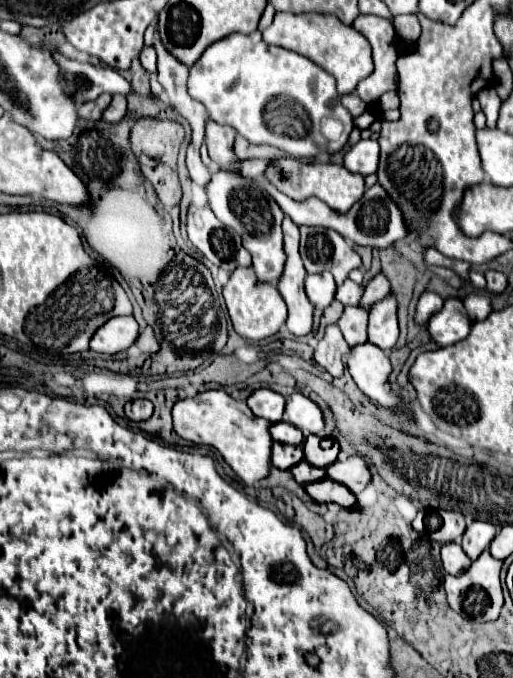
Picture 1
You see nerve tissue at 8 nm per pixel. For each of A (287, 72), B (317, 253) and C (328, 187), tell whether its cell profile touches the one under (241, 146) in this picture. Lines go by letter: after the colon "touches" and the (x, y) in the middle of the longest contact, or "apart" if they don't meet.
A: touches (262, 143)
B: apart
C: touches (278, 157)

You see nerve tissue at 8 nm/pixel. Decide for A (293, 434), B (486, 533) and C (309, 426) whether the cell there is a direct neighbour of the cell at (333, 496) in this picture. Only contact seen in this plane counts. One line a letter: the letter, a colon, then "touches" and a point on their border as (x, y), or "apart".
A: apart
B: apart
C: apart

